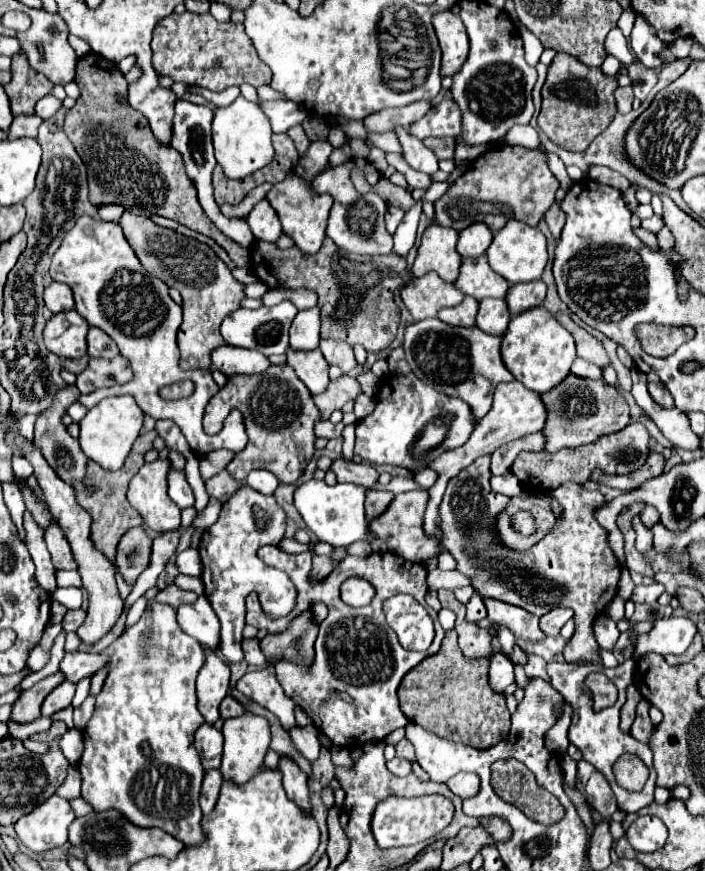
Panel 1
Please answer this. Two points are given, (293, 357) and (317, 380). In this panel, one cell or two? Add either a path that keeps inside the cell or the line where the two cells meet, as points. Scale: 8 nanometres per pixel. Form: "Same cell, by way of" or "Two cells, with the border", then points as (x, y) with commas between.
Same cell, by way of (307, 365)

